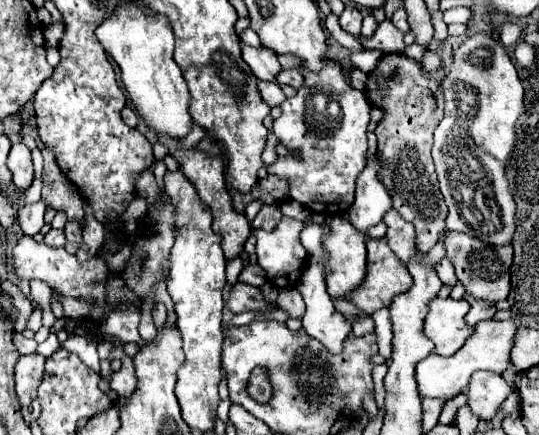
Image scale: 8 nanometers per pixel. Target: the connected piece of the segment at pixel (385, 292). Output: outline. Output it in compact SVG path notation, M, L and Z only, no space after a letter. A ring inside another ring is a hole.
M378 238L378 240L370 240L368 244L368 274L364 278L364 284L350 294L350 302L356 304L360 310L364 310L366 314L374 314L380 308L390 306L392 296L408 292L412 286L412 276L408 274L408 268L404 262L400 262L400 258L394 254L394 250L388 246L388 238Z

